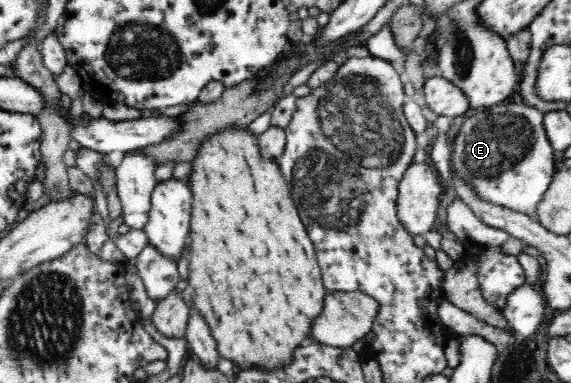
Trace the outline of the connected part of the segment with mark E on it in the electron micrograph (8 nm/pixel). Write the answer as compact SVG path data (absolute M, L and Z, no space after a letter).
M513 99L473 110L454 123L450 170L481 202L536 217L536 206L553 178L553 147L542 123L543 113Z

